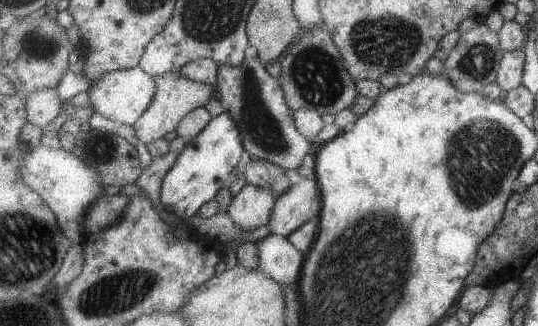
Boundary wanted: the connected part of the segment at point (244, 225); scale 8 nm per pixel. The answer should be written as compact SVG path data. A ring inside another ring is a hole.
M247 183L232 198L228 213L242 230L256 230L270 222L276 202L278 196L272 190Z

